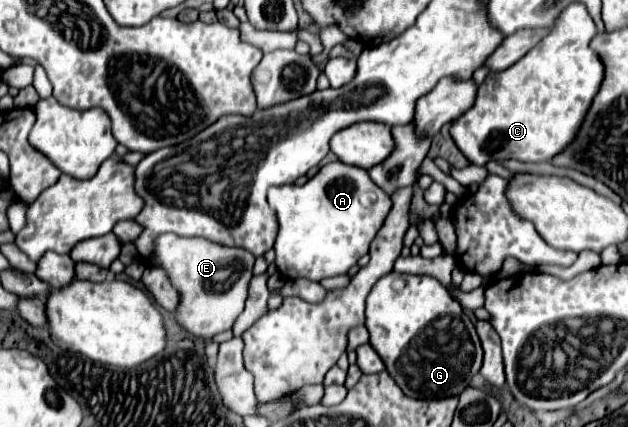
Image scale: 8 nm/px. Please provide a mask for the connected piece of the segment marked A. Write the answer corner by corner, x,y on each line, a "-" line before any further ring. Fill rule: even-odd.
335,161
335,163
321,167
319,173
301,187
281,185
281,187
269,189
269,203
277,211
277,219
279,219
279,233
273,245
277,253
275,265
279,273
285,279
307,277
311,281
321,281
325,277
347,273
357,263
357,259
369,251
369,245
375,233
381,229
391,209
389,195
383,189
375,187
375,183
371,183
369,171
355,167
355,165
347,165
343,161

